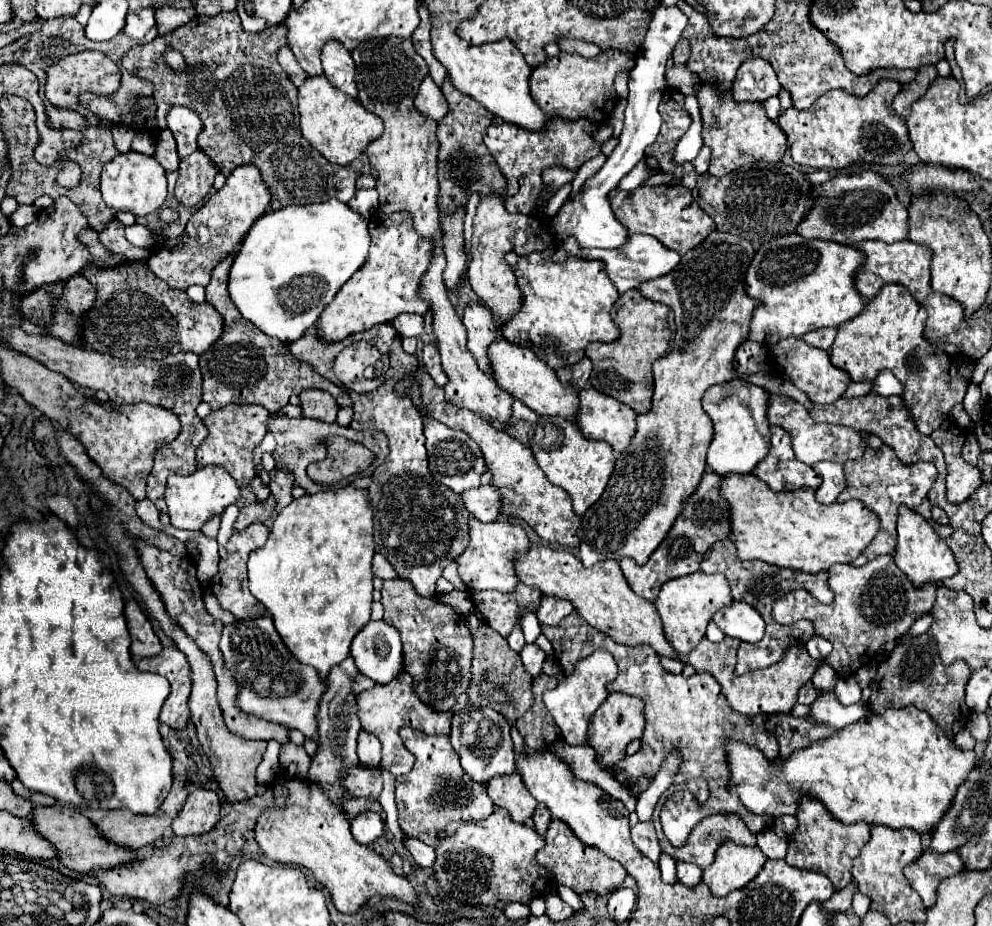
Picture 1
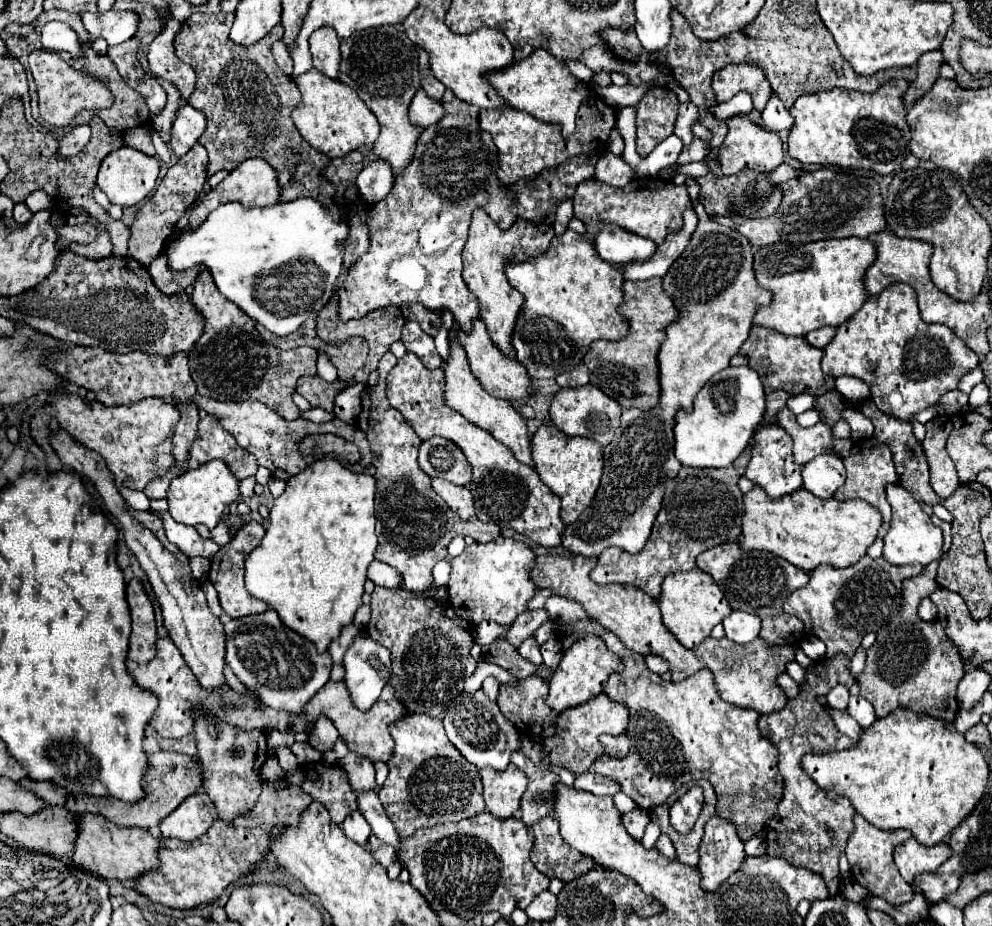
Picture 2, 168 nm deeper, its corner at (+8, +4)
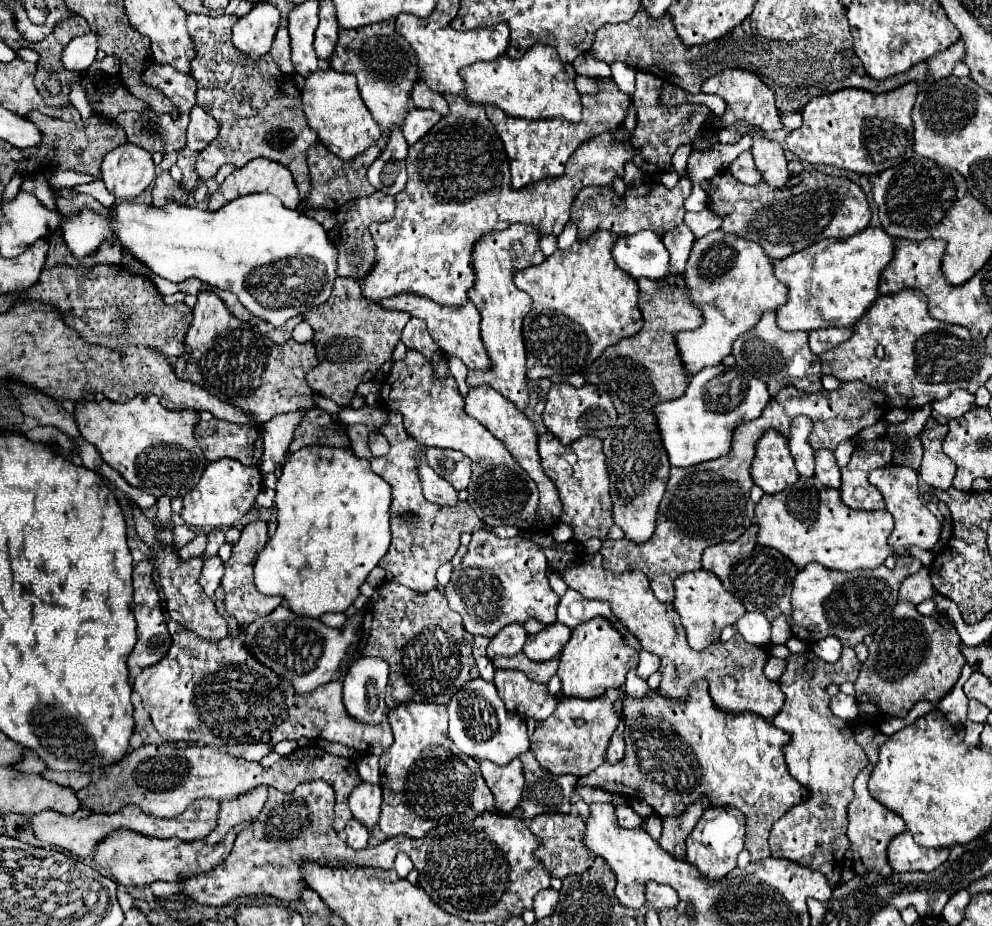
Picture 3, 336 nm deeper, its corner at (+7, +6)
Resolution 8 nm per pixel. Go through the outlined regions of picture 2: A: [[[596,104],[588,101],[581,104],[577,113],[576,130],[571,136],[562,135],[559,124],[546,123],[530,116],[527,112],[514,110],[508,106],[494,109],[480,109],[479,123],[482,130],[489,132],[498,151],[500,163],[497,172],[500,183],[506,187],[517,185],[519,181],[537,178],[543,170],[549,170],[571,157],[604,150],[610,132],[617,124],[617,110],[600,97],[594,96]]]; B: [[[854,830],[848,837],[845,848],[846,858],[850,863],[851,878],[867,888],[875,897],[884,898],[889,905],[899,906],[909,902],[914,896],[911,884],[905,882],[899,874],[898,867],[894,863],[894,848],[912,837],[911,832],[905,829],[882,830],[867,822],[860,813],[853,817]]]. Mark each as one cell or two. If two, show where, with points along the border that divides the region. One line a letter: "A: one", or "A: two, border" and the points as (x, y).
A: one
B: one

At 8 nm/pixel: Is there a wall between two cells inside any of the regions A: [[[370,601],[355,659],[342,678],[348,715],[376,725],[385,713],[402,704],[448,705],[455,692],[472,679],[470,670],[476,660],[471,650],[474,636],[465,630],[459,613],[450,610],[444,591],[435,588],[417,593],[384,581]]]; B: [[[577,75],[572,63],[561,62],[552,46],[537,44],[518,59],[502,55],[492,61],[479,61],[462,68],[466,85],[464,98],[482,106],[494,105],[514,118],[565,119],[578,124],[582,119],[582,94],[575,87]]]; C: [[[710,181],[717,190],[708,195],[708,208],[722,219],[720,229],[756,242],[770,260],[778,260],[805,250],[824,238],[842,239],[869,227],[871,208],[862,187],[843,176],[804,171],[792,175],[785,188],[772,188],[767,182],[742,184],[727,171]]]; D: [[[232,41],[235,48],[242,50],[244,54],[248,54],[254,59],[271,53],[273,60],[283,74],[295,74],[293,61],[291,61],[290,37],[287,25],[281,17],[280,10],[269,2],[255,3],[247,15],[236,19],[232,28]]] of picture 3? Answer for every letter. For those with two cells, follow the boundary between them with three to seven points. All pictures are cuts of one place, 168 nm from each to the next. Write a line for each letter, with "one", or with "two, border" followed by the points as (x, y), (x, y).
A: two, border (355, 658), (373, 655), (381, 657), (388, 664), (384, 701), (389, 709)
B: one
C: one
D: two, border (284, 21), (274, 33), (270, 52)

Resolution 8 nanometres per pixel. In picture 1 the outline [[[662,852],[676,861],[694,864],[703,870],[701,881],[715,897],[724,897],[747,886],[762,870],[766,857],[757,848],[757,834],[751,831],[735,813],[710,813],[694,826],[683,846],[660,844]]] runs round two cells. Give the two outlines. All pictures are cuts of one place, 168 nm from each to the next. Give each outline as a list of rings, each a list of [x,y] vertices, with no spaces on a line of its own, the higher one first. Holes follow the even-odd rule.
[[[710,813],[694,826],[689,838],[683,846],[675,847],[670,844],[660,844],[662,852],[670,854],[676,861],[694,864],[704,870],[714,862],[716,850],[726,842],[734,842],[740,846],[757,846],[757,834],[751,831],[742,821],[742,817],[735,813]]]
[[[726,842],[716,850],[714,862],[705,868],[701,881],[715,897],[724,897],[747,886],[762,870],[766,857],[757,846]]]

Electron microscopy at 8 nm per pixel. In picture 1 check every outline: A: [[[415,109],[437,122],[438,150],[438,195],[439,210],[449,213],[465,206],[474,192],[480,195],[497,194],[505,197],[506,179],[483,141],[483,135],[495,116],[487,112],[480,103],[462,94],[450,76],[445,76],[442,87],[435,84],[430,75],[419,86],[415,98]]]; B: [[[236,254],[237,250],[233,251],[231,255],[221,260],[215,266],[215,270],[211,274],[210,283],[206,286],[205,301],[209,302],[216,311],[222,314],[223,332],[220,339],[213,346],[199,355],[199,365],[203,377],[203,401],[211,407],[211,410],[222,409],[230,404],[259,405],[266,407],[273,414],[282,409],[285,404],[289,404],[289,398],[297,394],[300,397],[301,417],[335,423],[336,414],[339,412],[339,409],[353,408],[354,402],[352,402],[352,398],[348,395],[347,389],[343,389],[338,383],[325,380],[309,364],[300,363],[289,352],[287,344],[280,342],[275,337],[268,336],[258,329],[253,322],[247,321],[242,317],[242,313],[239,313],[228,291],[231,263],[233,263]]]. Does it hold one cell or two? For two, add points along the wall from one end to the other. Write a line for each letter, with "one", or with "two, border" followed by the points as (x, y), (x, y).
A: two, border (441, 87), (440, 89), (448, 108), (445, 115), (437, 122)
B: two, border (299, 395), (308, 388), (324, 389), (330, 394), (339, 408)

